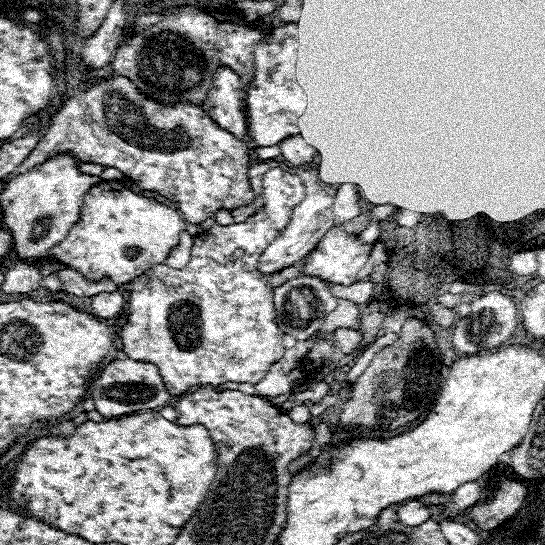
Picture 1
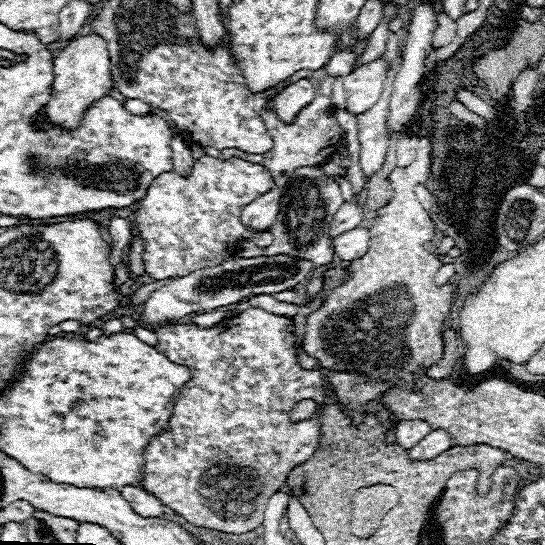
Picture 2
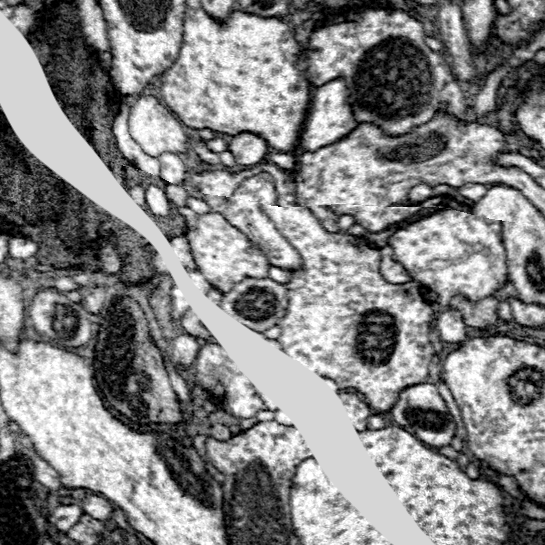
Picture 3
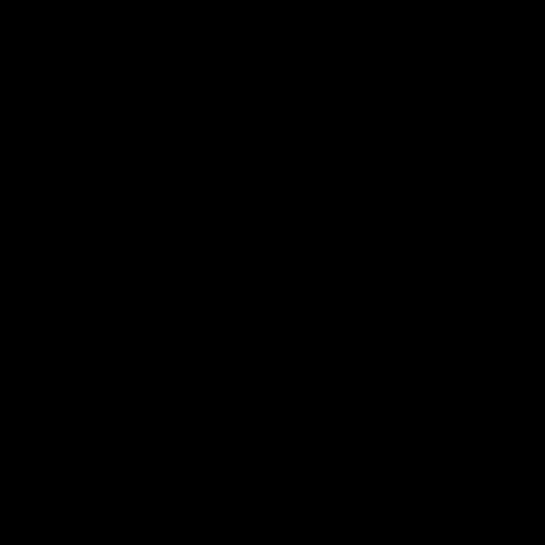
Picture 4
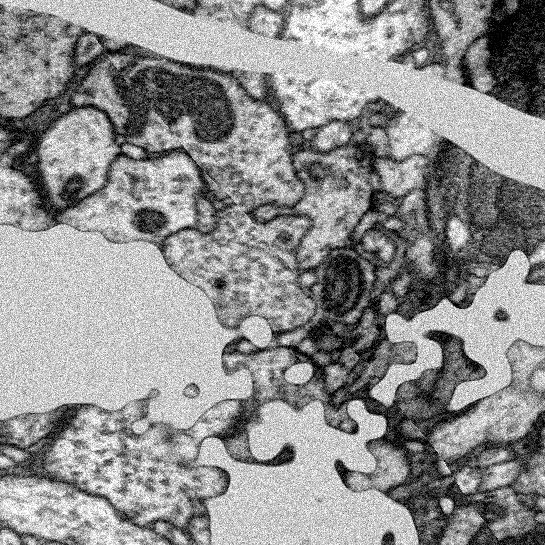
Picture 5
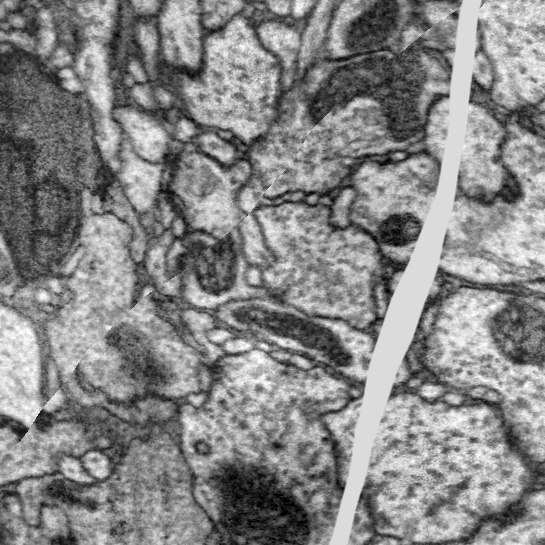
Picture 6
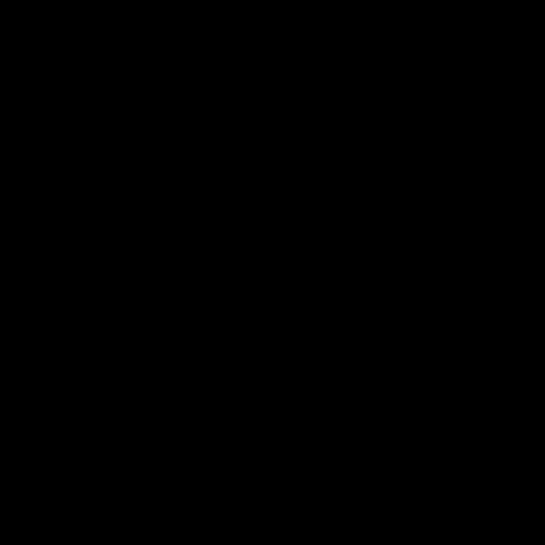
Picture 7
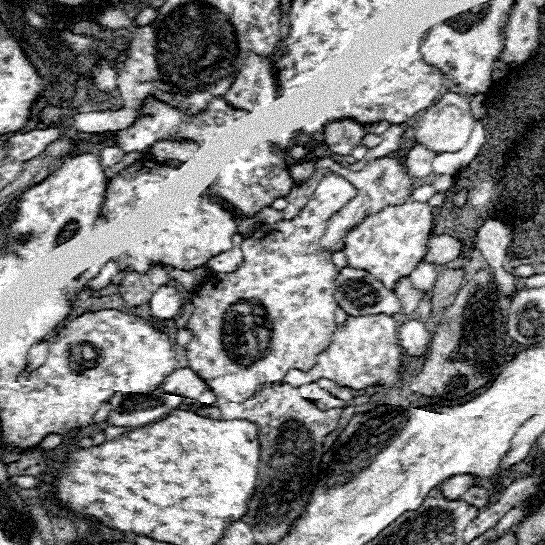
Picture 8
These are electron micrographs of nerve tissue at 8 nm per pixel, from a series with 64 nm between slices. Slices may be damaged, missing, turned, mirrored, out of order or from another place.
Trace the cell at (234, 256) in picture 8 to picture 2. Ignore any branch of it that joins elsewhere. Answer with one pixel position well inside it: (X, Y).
(182, 159)

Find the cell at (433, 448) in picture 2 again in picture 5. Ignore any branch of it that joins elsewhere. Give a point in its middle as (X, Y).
(501, 475)

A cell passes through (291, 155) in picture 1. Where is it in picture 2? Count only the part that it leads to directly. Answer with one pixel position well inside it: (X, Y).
(293, 98)

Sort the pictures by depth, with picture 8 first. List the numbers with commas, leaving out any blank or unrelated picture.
8, 3, 1, 5, 6, 2

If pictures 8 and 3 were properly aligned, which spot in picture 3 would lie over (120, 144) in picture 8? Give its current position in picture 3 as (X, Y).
(466, 179)

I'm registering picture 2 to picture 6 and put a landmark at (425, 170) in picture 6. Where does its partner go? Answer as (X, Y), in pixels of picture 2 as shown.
(106, 115)

